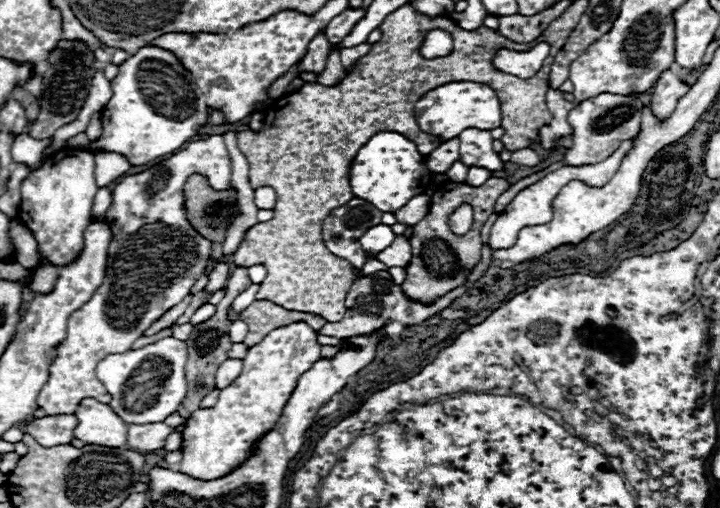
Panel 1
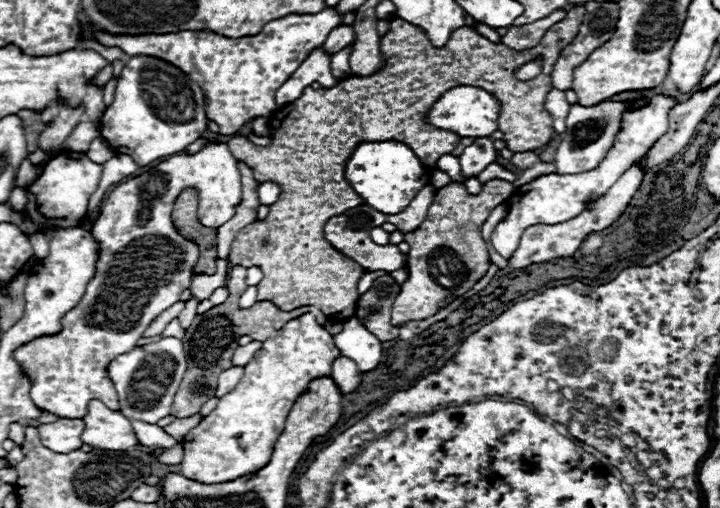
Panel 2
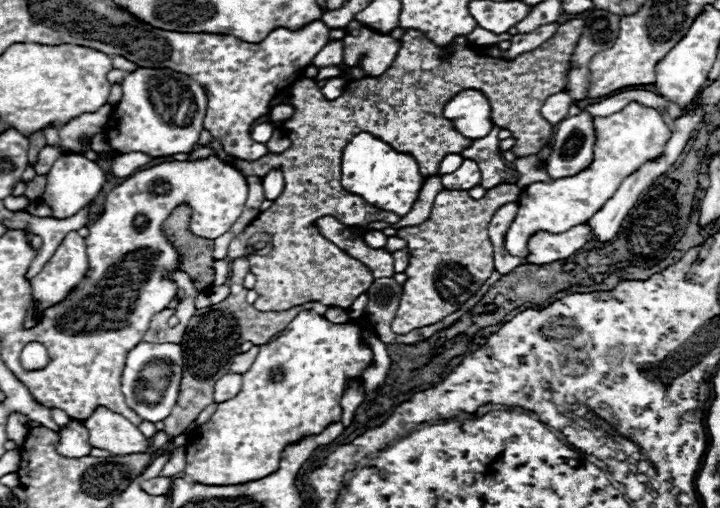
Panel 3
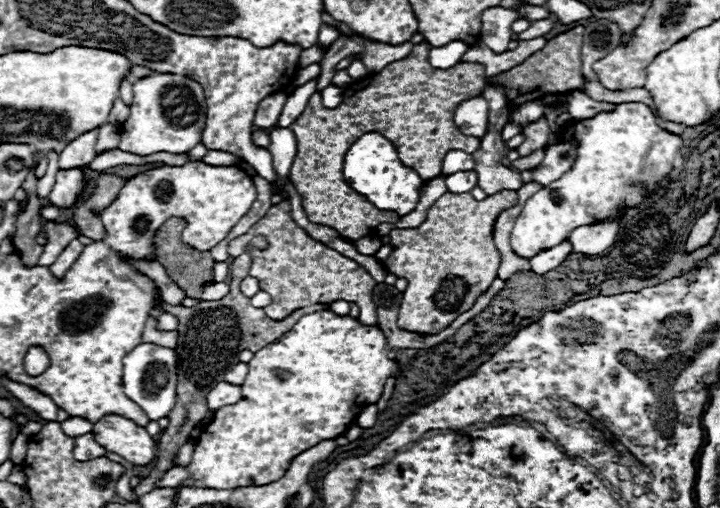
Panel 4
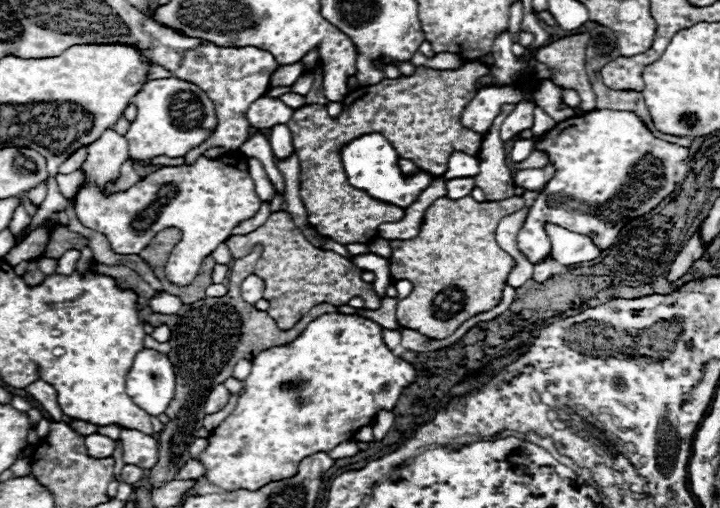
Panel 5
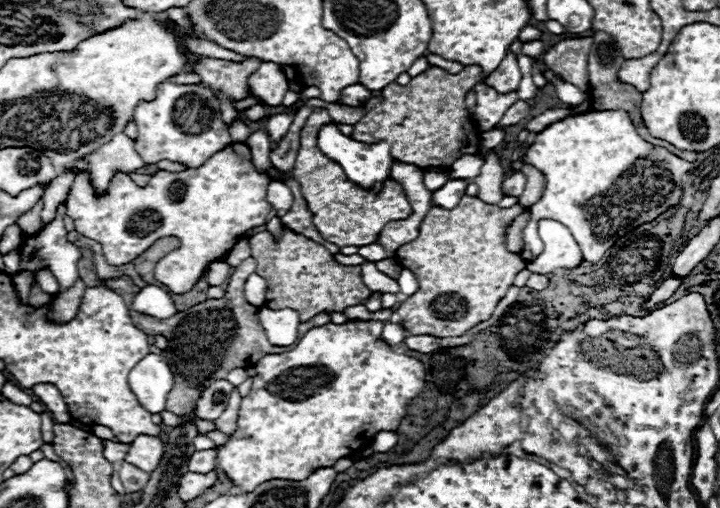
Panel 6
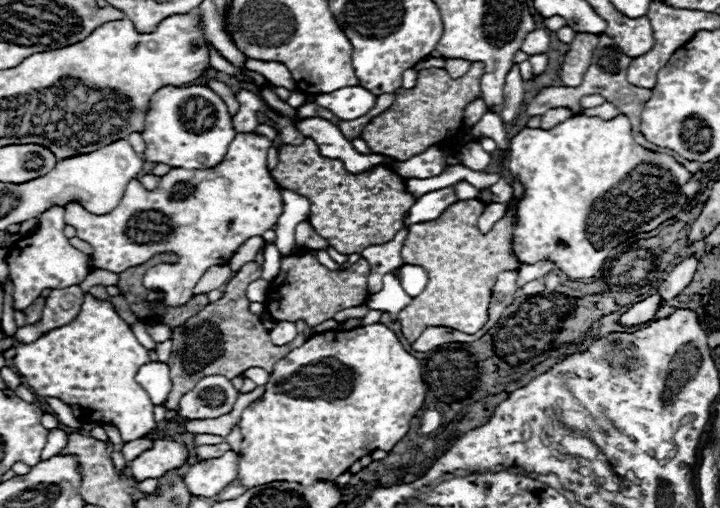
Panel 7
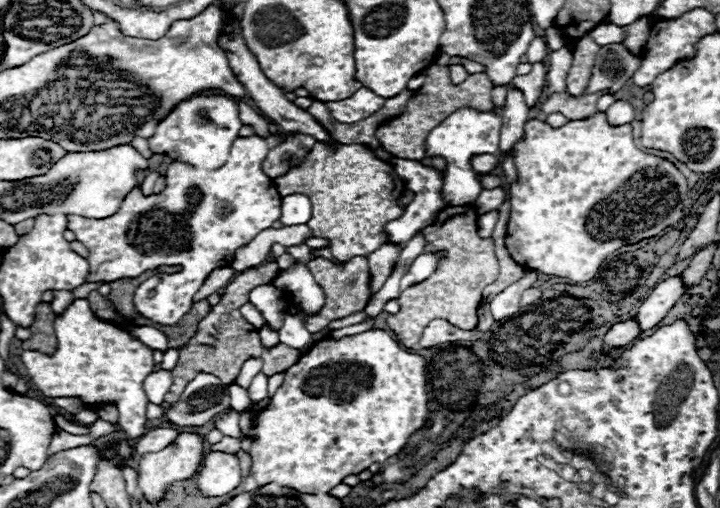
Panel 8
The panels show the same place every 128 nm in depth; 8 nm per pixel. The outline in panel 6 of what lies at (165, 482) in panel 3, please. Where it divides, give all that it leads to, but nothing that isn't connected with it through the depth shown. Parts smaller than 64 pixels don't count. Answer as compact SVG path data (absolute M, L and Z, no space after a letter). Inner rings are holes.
M196 450L188 460L190 472L210 472L216 464L216 452L214 450Z

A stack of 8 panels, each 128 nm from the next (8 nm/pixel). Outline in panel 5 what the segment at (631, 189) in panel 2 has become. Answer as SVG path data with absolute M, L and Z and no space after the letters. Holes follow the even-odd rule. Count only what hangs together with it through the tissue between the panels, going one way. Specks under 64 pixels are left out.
M548 256L546 260L542 260L542 262L538 262L538 264L534 264L534 280L536 282L544 282L544 280L548 280L552 274L554 274L554 258L552 256Z

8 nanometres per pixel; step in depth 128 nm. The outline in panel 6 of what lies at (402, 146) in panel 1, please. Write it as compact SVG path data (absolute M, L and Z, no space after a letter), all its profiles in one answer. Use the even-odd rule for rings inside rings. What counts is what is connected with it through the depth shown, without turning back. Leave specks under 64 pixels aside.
M330 124L320 130L318 146L326 156L336 160L344 168L344 172L352 184L356 184L368 192L378 192L382 188L382 180L390 176L390 166L392 166L394 158L390 156L390 146L386 142L364 144L364 142L358 142L358 140L344 136L334 124ZM426 170L424 172L424 184L426 184L426 188L428 190L438 190L438 188L442 188L444 184L446 184L446 180L448 180L448 176L444 174L444 172L436 172L436 170Z

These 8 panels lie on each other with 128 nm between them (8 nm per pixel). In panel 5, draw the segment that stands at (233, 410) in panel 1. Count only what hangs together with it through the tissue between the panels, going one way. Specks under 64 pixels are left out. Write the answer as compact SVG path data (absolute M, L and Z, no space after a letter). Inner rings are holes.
M322 314L318 316L316 320L312 320L306 330L296 338L292 340L290 344L286 346L274 346L274 348L268 348L264 352L260 352L254 360L252 360L252 370L248 374L248 378L244 380L244 394L238 398L238 404L234 408L234 412L218 426L210 432L208 436L208 446L202 454L198 454L198 460L204 464L206 468L206 474L204 478L210 480L212 484L220 486L222 490L240 490L240 488L246 488L246 490L258 490L270 482L278 482L278 480L284 480L284 478L290 478L294 476L298 470L298 464L304 456L310 456L314 452L330 452L334 446L338 446L340 442L344 440L352 440L356 436L356 432L366 426L366 424L372 424L374 418L376 418L376 412L380 408L384 410L392 410L394 404L398 402L402 390L406 386L410 386L414 382L414 366L398 356L394 356L388 346L384 344L384 338L382 338L382 326L368 320L368 318L362 318L362 316L348 316L348 314Z

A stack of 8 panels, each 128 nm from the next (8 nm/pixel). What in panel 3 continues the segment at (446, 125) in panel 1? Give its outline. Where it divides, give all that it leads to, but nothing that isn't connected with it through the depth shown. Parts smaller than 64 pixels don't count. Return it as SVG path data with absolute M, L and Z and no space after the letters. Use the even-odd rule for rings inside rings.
M462 90L450 98L442 116L466 138L484 138L492 130L490 102L480 90Z

